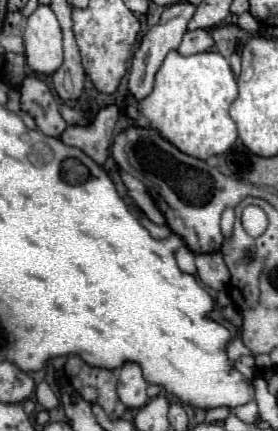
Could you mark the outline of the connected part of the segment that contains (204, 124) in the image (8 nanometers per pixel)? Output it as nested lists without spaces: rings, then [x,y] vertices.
[[[171,50],[155,76],[153,92],[145,100],[141,100],[139,108],[141,108],[141,114],[151,122],[151,126],[163,138],[173,142],[173,146],[177,146],[183,154],[207,160],[209,156],[227,152],[237,140],[237,126],[229,116],[229,106],[233,104],[237,96],[239,94],[237,94],[235,74],[231,72],[227,58],[223,58],[219,52],[201,52],[193,56],[181,56],[177,50]]]

